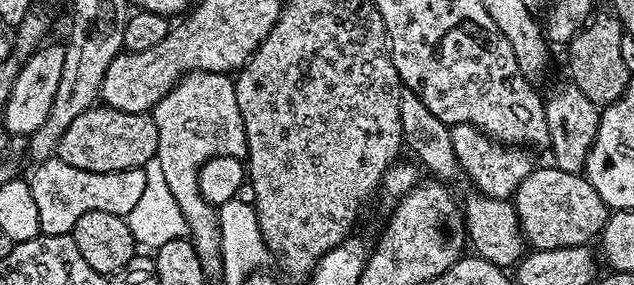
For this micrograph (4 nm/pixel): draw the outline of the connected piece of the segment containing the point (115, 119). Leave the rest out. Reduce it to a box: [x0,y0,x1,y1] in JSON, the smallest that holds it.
[56,104,158,172]

